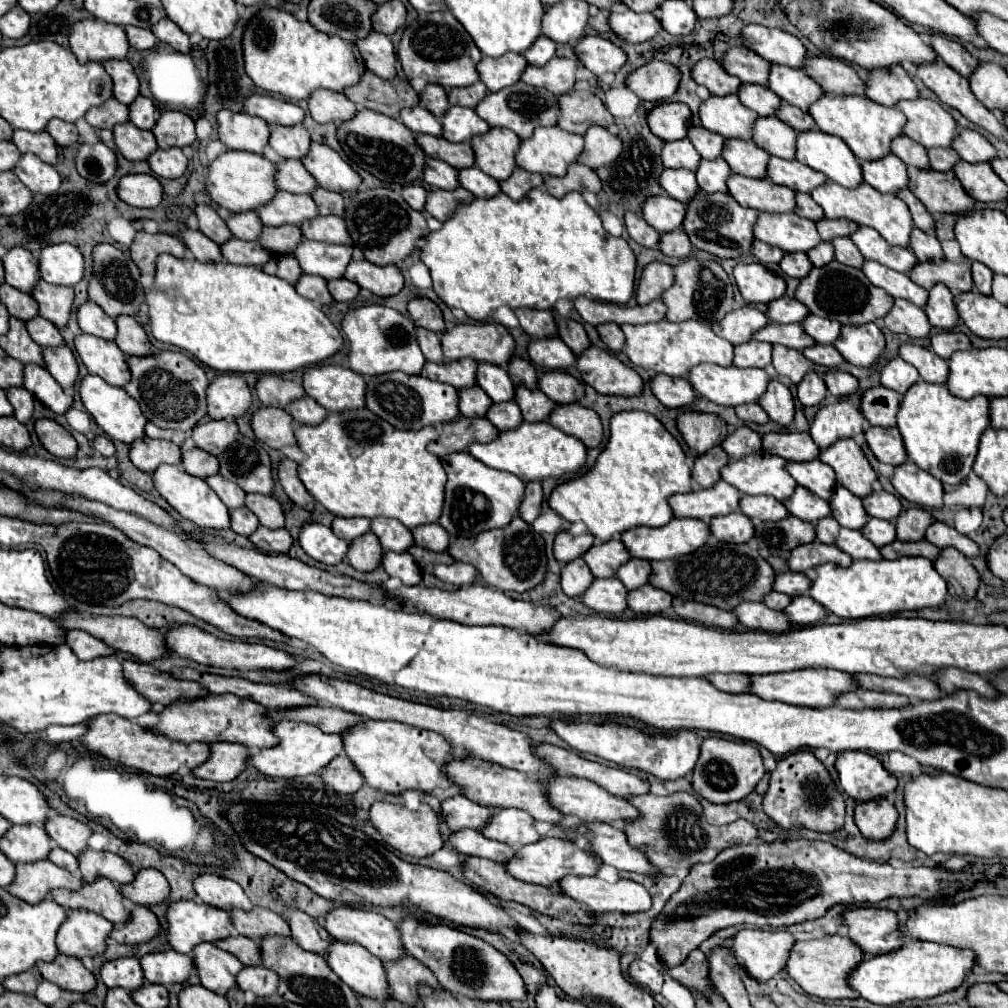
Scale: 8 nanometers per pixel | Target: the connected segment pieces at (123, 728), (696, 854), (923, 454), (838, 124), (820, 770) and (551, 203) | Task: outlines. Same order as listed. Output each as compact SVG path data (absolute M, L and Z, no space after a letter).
M101 715L95 717L91 721L91 727L87 731L87 735L83 737L83 743L87 745L89 751L99 753L107 759L113 759L121 765L133 767L137 771L149 773L149 775L173 775L177 773L181 767L185 769L195 769L199 765L203 765L209 755L211 749L207 743L181 743L181 741L173 741L153 729L145 729L137 723L131 723L125 717L117 717L117 715Z
M647 793L639 797L629 797L629 803L633 803L641 811L641 819L625 823L629 843L649 853L649 861L665 873L671 873L681 867L691 869L695 863L713 861L729 845L745 845L759 837L757 829L745 819L737 819L725 827L709 825L703 817L699 801L689 793L673 793L667 797Z
M917 381L903 395L897 429L903 437L907 459L919 469L931 473L935 479L947 485L959 485L969 475L981 433L989 427L989 399L971 397L959 399L951 395L945 385Z
M823 93L813 105L809 105L807 113L815 119L817 127L823 133L841 137L847 147L855 153L859 161L873 161L877 157L885 157L891 153L891 139L903 133L905 115L897 107L883 107L875 101L869 101L861 95L827 95Z
M797 751L777 761L777 767L775 771L771 771L769 777L763 809L783 829L805 827L813 831L833 833L843 827L845 819L843 797L829 777L825 765L811 751Z
M531 189L521 201L513 201L511 197L507 197L505 193L499 193L495 197L489 199L479 199L473 197L471 203L459 205L455 209L455 213L451 213L445 223L441 225L439 231L431 231L429 235L423 237L425 243L421 247L421 261L429 267L431 277L433 277L433 291L439 295L439 299L449 305L449 307L461 307L471 319L475 321L485 321L489 317L491 311L495 311L497 307L509 307L509 309L519 309L519 307L531 307L531 309L553 309L557 299L575 299L579 295L587 297L587 299L597 299L597 301L607 301L607 303L617 303L617 305L625 305L631 295L633 295L633 281L635 281L635 255L631 251L631 247L627 245L627 241L623 237L613 237L609 235L603 225L599 215L585 203L585 199L581 197L581 193L577 191L569 191L565 197L557 199L553 195L549 195L545 189Z

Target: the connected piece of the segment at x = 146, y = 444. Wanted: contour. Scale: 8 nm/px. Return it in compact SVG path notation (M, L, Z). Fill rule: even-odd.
M141 437L129 445L129 459L137 469L153 473L161 463L181 465L181 449L171 441Z

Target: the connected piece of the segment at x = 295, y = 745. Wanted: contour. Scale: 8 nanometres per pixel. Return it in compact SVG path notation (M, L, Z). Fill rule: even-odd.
M279 721L273 727L273 733L281 739L277 747L271 749L261 749L257 755L249 757L249 767L261 771L263 775L269 777L283 777L283 779L295 779L295 777L305 777L319 773L333 757L341 755L343 751L343 739L341 735L329 735L317 729L311 723L303 721Z

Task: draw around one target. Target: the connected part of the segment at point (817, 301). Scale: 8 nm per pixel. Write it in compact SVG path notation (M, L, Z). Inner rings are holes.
M831 261L829 265L819 269L815 267L807 277L803 277L803 281L795 291L795 299L801 301L809 309L809 313L835 319L841 325L871 323L875 319L885 317L893 305L893 299L883 289L877 289L875 285L871 285L861 269L853 269L837 261Z

